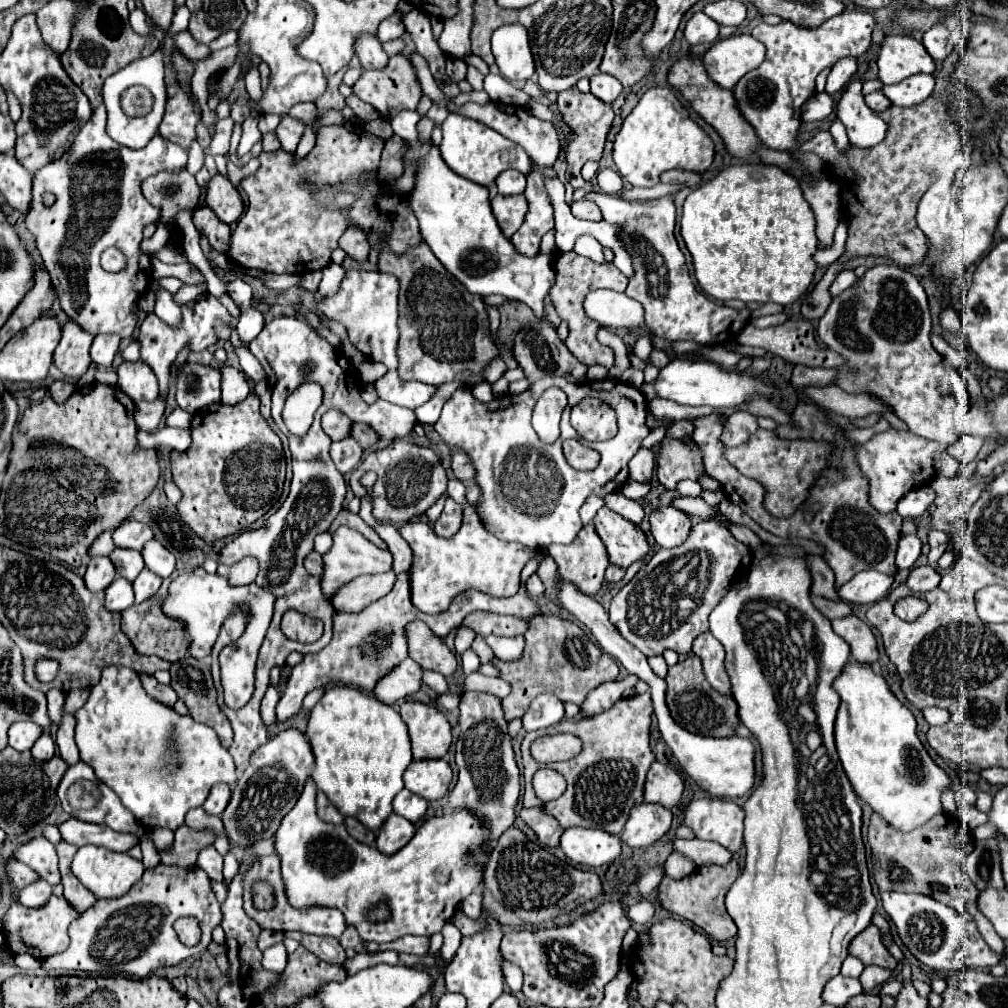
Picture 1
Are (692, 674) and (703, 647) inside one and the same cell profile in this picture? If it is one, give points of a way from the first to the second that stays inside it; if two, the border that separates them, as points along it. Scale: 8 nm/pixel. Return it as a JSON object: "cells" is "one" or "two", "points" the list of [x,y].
{"cells":"two","points":[[692,653],[696,654],[699,660],[702,660],[703,674],[706,676],[707,682],[710,682],[710,685],[715,690]]}

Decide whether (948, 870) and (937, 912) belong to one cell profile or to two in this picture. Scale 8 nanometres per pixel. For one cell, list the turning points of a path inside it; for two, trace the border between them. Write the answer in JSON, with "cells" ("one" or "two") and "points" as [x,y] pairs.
{"cells":"two","points":[[902,892],[929,895],[932,899],[941,901],[944,905],[949,905],[958,911],[969,913],[976,923]]}

